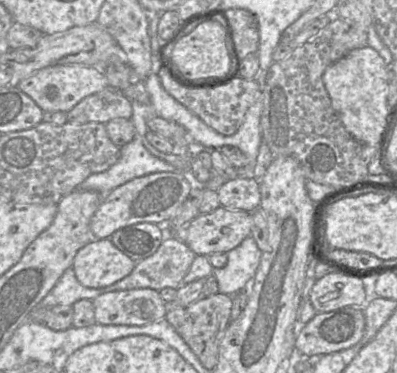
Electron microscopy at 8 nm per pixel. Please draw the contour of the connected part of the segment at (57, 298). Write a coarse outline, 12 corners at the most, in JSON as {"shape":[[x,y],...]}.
{"shape":[[73,268],[36,305],[52,308],[93,300],[103,288],[83,286]]}

